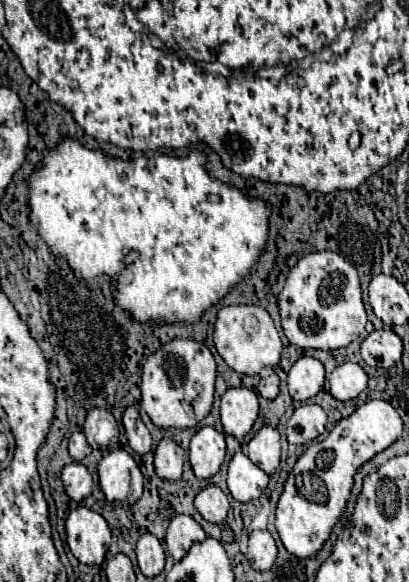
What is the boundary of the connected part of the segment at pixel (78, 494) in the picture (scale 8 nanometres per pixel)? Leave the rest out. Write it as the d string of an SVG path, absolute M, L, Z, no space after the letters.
M71 462L63 468L61 472L61 480L65 486L65 492L73 498L73 500L83 500L91 494L93 488L93 478L89 474L89 470L81 464L81 462Z

